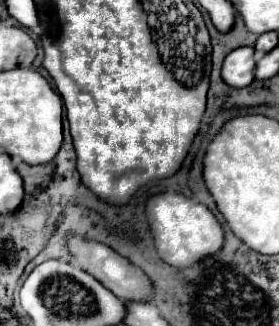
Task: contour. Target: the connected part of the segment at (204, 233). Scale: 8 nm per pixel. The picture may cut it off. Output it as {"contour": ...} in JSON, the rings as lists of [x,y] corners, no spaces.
{"contour":[[[162,193],[148,201],[148,217],[150,227],[156,237],[156,249],[160,259],[174,267],[194,265],[194,261],[202,261],[202,257],[214,257],[224,241],[224,229],[214,217],[214,213],[202,205],[192,203],[188,197],[178,193]]]}

